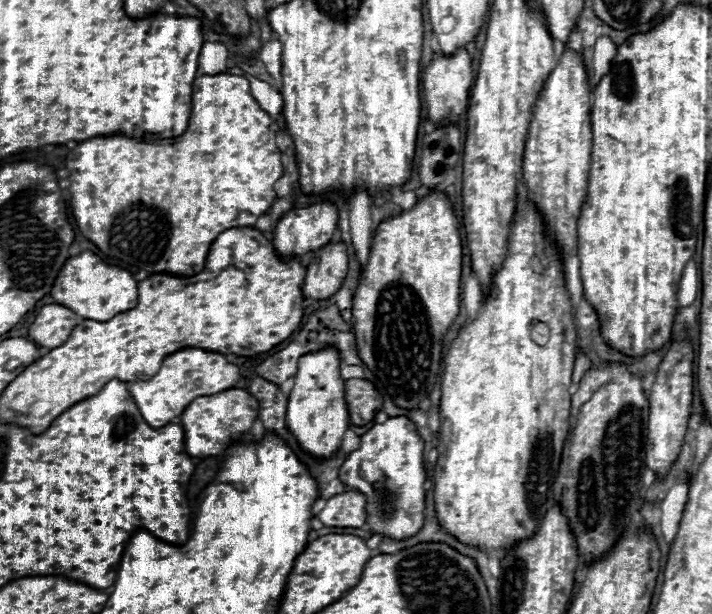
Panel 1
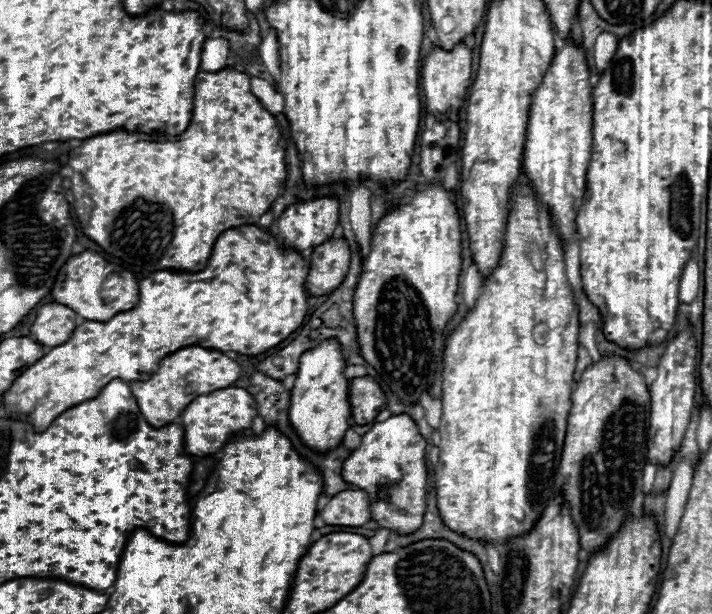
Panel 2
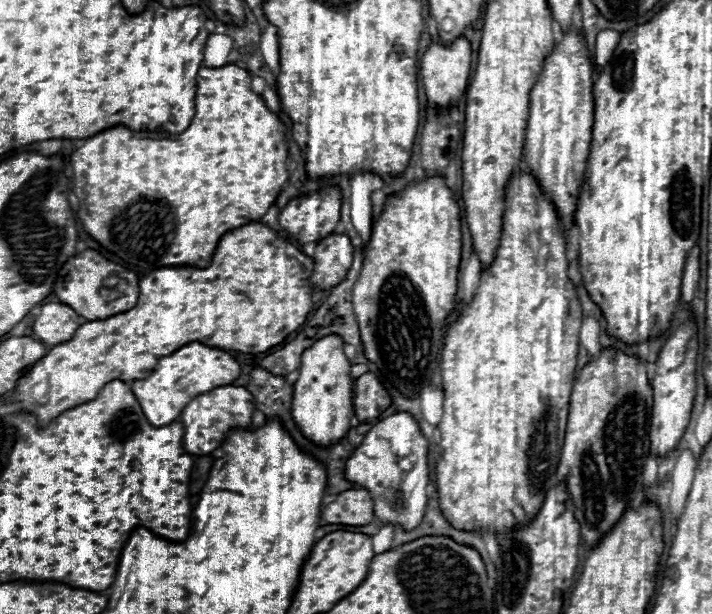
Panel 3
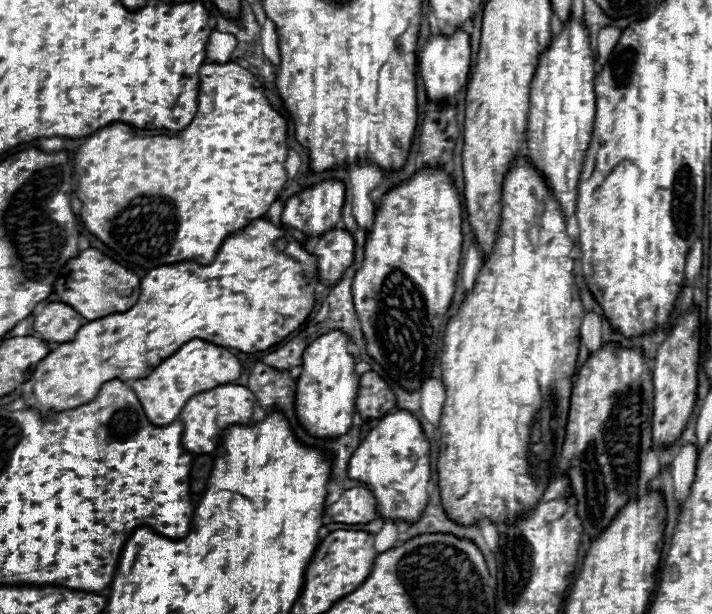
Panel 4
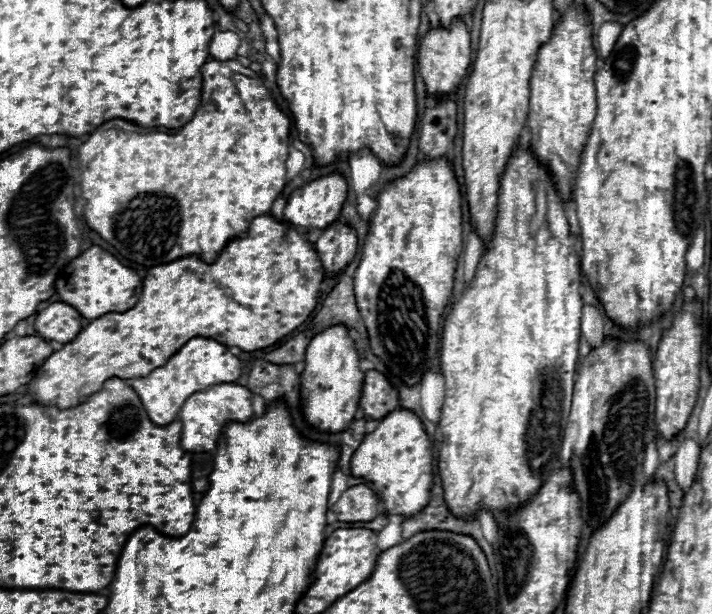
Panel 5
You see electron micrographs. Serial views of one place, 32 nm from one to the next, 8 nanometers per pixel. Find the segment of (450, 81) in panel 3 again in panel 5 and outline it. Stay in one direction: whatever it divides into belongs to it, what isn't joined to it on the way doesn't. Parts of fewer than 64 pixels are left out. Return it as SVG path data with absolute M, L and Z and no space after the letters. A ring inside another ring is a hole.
M456 18L450 28L442 26L430 26L428 32L422 36L418 46L418 72L424 78L426 90L432 96L442 96L446 92L454 92L462 78L468 74L470 68L470 32L464 24L464 20Z

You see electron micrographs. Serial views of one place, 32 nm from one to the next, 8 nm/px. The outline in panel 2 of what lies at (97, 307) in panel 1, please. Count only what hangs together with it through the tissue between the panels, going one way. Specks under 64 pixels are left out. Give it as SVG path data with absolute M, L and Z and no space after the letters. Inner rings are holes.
M84 250L82 254L68 258L68 262L60 268L52 288L52 296L58 304L66 304L86 320L108 320L118 312L126 312L136 306L138 280L132 272L106 262L94 250Z

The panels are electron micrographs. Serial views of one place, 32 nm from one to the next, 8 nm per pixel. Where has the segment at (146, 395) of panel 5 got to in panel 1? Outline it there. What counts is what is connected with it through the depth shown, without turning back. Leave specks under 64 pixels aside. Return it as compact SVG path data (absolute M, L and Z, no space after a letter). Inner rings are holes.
M184 348L166 356L160 370L146 382L130 382L130 394L138 404L144 420L152 428L162 428L184 412L184 408L198 396L208 396L232 388L240 378L240 368L230 364L224 354L208 352L202 348Z

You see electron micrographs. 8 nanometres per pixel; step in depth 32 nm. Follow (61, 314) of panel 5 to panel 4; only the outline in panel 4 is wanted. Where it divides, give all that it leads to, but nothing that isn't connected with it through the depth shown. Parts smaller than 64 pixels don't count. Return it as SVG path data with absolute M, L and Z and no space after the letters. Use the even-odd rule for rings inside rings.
M52 302L42 310L42 314L36 316L34 330L48 344L52 342L64 344L64 342L70 342L80 330L80 326L84 324L86 320L72 306L62 302Z

